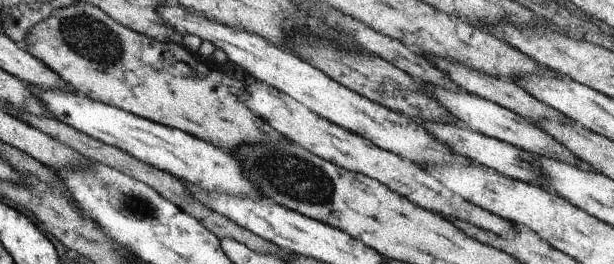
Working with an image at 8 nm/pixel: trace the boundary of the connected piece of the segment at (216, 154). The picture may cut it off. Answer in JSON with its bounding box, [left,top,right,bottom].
[34,89,263,197]

